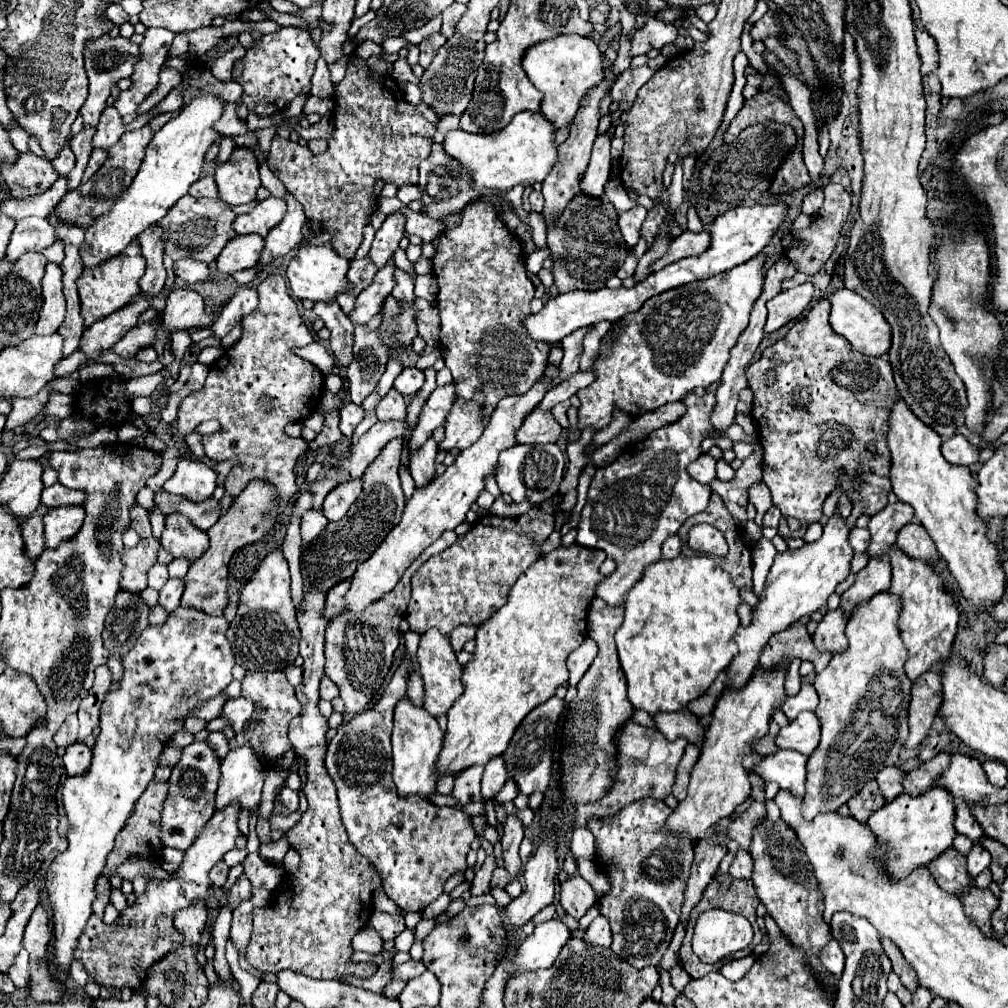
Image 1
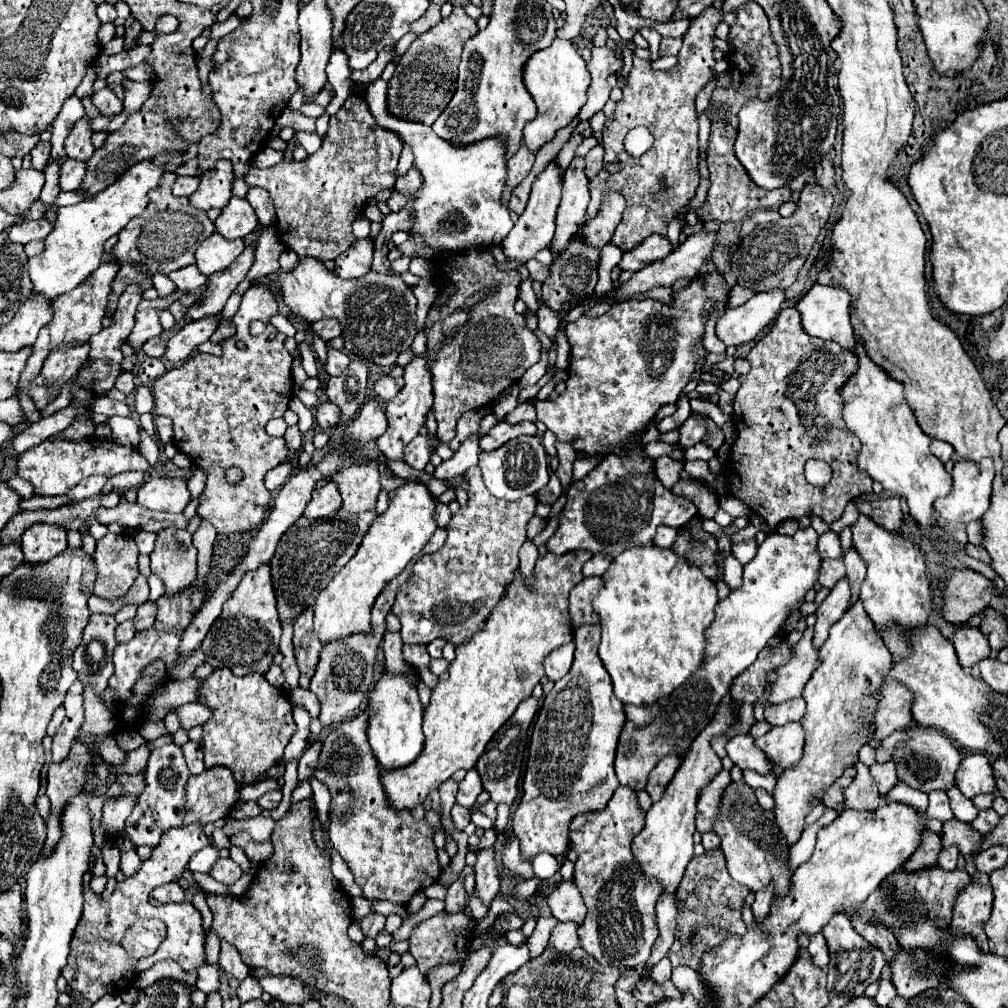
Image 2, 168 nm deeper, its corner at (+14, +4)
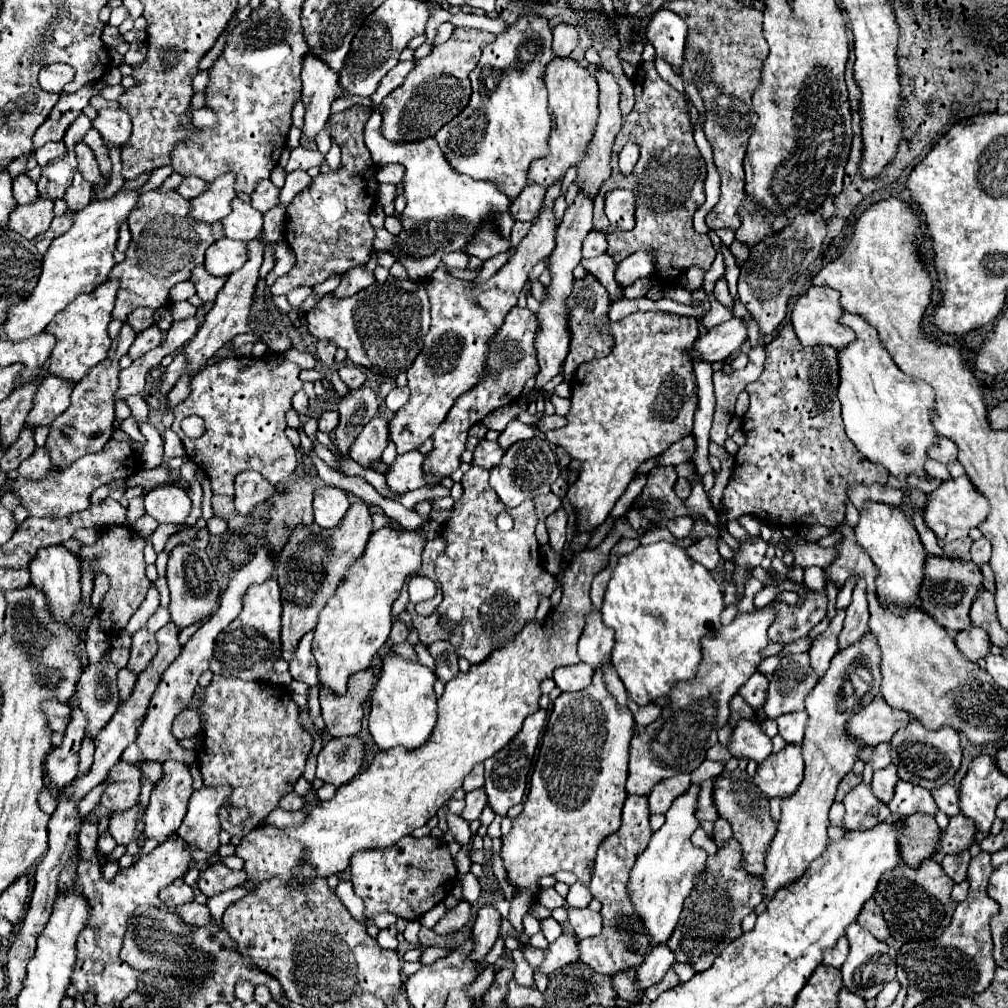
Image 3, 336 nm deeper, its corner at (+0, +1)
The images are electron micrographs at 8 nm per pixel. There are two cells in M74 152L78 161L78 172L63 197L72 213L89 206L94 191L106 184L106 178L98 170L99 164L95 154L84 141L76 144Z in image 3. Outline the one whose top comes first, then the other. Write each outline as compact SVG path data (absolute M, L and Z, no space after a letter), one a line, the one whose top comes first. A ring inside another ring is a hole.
M84 141L76 144L74 148L76 160L78 161L78 172L82 174L82 178L90 183L93 189L98 189L99 186L106 184L106 178L98 170L99 164L92 149L88 147Z
M75 173L72 184L66 188L63 201L66 201L67 207L71 212L81 211L83 207L87 207L93 200L95 189L92 188L86 179L82 178L82 174Z

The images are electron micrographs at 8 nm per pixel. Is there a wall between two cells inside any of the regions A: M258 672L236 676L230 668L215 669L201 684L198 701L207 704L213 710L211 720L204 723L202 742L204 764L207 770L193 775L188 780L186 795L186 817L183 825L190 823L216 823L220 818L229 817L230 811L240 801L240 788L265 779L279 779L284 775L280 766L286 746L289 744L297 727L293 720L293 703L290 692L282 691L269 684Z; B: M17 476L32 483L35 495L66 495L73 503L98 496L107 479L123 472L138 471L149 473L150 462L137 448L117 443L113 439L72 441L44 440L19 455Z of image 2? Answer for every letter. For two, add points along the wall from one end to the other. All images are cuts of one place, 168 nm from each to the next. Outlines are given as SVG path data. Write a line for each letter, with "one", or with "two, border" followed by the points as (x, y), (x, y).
A: two, border (206, 768), (218, 764), (224, 765), (242, 786)
B: two, border (107, 478), (104, 475), (89, 475), (76, 483), (67, 493)

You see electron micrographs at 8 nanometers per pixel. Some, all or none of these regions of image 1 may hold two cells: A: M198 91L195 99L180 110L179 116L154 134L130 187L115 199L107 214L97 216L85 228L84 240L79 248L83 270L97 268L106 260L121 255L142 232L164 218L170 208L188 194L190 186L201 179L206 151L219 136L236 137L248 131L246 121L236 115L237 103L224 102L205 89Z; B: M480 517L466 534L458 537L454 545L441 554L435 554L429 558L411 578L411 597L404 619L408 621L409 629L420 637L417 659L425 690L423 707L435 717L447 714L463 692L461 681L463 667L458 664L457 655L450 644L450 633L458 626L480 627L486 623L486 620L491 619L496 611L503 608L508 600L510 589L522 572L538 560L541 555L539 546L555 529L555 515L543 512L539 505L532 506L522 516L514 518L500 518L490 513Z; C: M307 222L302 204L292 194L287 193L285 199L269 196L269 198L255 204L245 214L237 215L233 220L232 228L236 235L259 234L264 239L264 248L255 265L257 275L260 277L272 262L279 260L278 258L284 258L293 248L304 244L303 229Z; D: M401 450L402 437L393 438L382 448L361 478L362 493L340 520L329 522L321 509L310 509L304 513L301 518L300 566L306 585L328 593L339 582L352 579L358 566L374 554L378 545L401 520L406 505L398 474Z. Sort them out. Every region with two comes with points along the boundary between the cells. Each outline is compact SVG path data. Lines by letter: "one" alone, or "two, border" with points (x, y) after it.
A: two, border (224, 102), (221, 114), (212, 126), (219, 135)
B: two, border (420, 637), (431, 627), (435, 627), (443, 635), (449, 637)
C: two, border (285, 199), (285, 214), (262, 238)
D: two, border (329, 522), (312, 543), (302, 547)

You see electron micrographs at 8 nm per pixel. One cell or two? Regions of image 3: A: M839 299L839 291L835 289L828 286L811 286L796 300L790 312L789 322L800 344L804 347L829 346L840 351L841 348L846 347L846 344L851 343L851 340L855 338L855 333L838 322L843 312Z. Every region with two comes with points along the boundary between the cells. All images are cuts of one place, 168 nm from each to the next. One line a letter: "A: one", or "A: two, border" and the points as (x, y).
A: one

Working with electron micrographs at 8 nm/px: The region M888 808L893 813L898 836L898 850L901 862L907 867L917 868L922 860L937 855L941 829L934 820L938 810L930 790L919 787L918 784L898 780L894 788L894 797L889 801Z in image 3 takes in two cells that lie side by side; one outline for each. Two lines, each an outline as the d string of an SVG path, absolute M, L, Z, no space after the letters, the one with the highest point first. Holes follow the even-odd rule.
M898 780L894 788L894 797L889 801L888 808L896 817L906 817L915 813L934 816L938 807L930 790L919 787L918 784Z
M919 812L896 817L895 827L899 856L907 867L917 868L921 866L922 860L937 855L941 829L934 816Z

